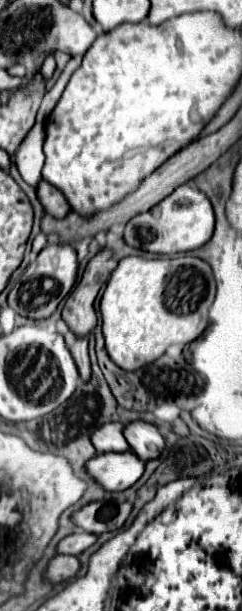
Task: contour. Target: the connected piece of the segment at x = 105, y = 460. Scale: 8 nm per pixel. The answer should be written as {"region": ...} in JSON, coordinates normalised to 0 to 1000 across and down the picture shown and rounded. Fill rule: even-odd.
{"region":[[[446,740],[355,756],[355,773],[455,805],[537,799],[595,773],[595,756],[545,740]]]}

